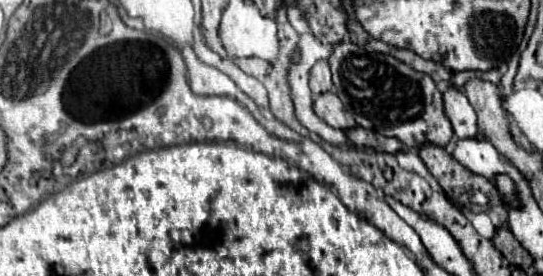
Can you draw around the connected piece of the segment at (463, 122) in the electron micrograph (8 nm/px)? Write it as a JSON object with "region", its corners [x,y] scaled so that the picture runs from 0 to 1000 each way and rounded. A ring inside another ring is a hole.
{"region":[[[827,312],[816,333],[816,370],[820,370],[820,413],[831,442],[842,500],[886,493],[886,478],[878,464],[878,413],[853,333],[845,333],[838,312]]]}

